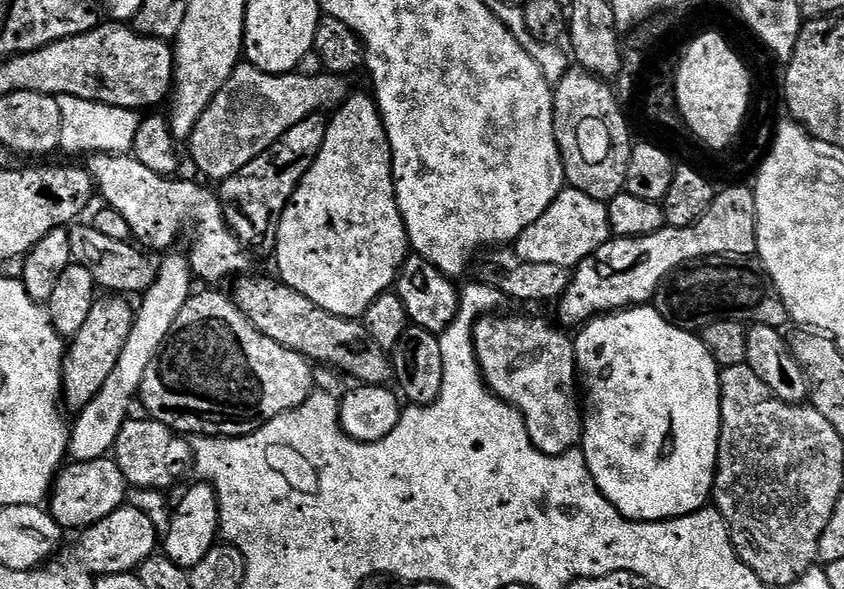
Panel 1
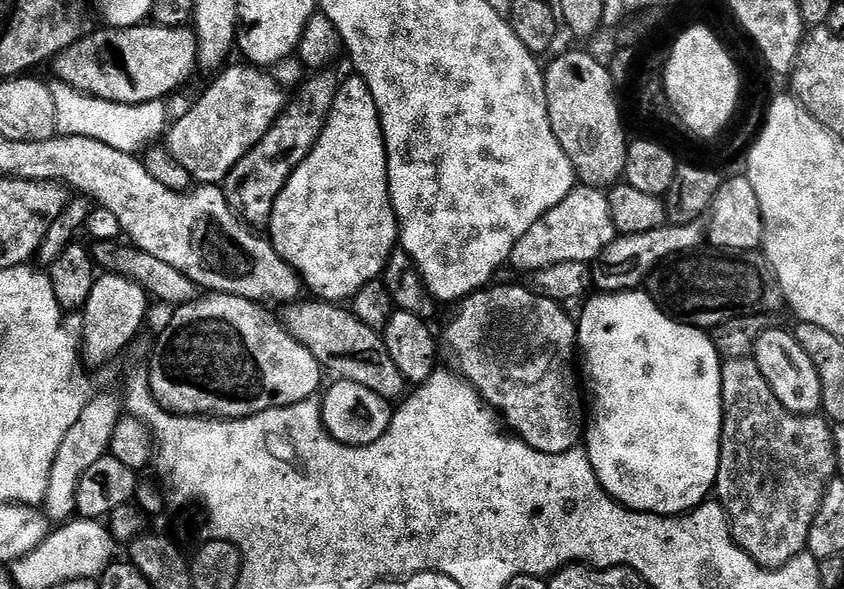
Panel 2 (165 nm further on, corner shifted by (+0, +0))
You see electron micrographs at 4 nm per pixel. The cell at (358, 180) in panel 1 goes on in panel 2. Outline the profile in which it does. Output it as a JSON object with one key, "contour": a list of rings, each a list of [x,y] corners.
{"contour":[[[352,74],[349,80],[341,83],[327,126],[313,152],[286,182],[270,217],[283,257],[299,273],[307,291],[317,292],[321,301],[351,301],[367,284],[375,284],[381,279],[392,251],[397,251],[400,222],[392,209],[389,163],[390,153],[388,143],[384,141],[384,127],[380,125],[380,111],[368,89],[368,81],[359,74]]]}

